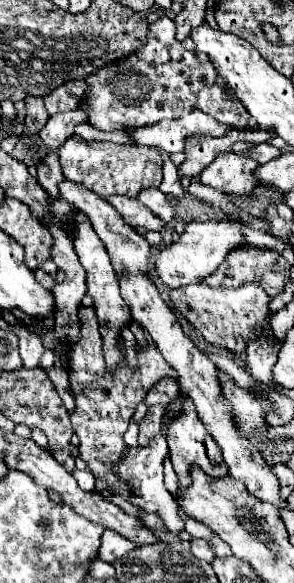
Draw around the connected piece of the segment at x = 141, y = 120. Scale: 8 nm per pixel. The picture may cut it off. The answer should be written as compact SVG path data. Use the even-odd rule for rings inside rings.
M160 16L148 26L146 44L136 50L136 54L128 54L128 58L102 66L84 78L84 82L88 94L80 100L78 108L86 112L86 122L102 132L134 126L140 128L168 118L182 118L196 108L236 128L246 128L250 120L244 104L232 94L232 90L228 90L228 82L216 74L208 54L186 50L182 42L176 40L176 26L168 16Z

